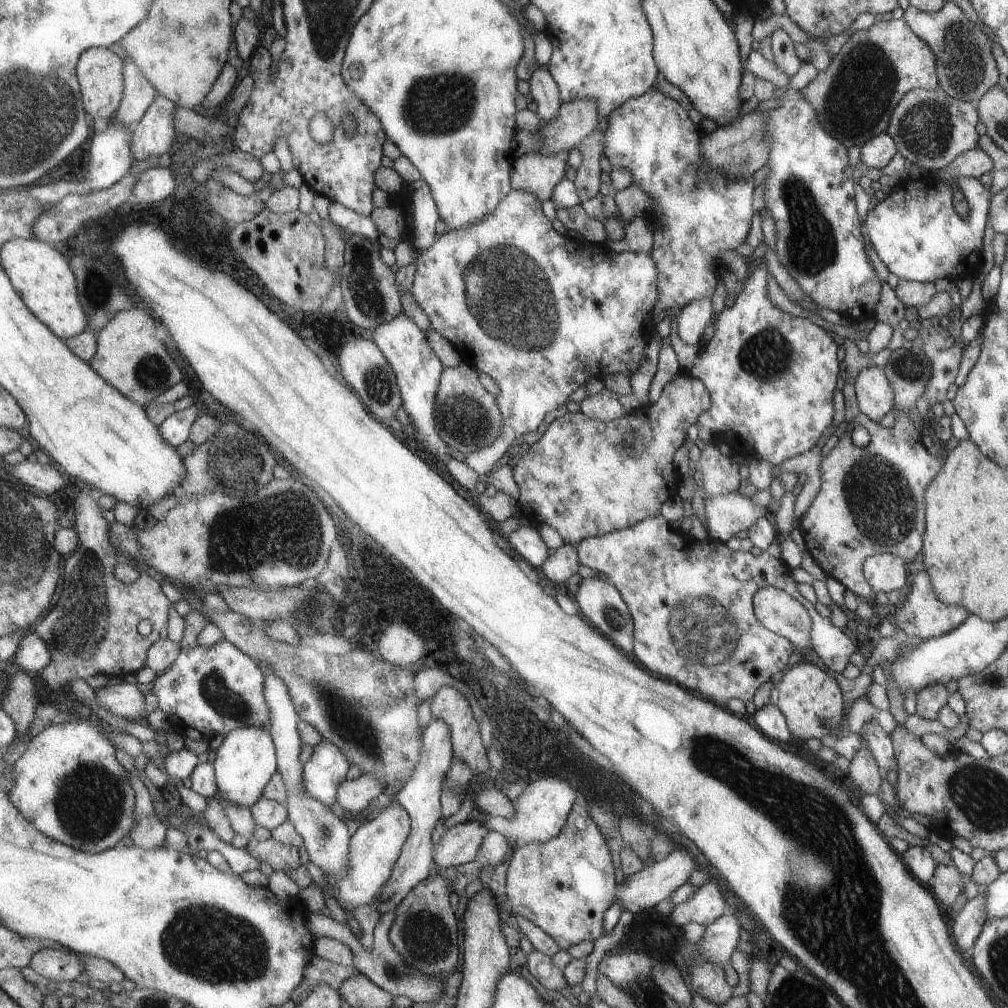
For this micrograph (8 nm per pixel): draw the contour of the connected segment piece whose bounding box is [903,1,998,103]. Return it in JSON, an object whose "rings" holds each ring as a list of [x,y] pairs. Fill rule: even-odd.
{"rings":[[[952,1],[935,13],[927,13],[910,5],[903,14],[906,24],[930,45],[937,56],[937,80],[939,87],[956,100],[979,101],[998,82],[996,60],[990,54],[990,42],[986,34],[980,32],[964,12]]]}

